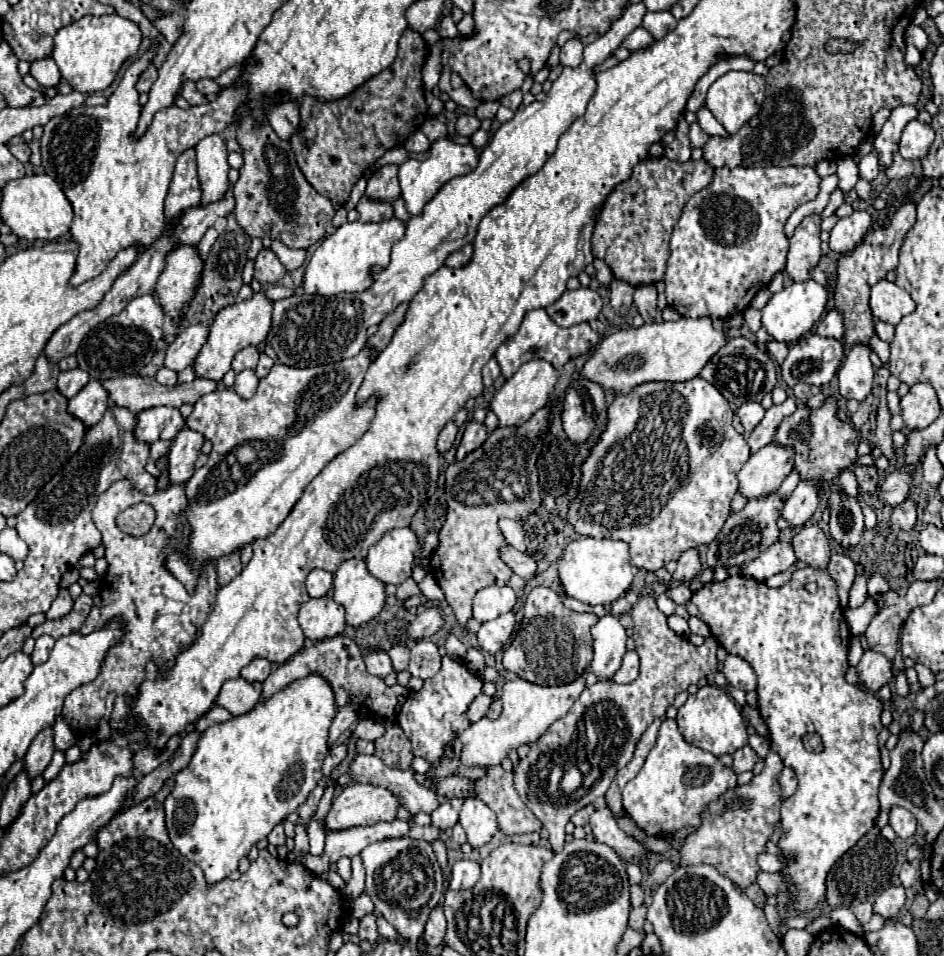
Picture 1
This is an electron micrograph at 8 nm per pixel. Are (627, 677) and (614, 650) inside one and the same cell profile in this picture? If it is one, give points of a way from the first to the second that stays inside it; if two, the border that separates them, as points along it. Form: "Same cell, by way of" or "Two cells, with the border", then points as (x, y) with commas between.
Two cells, with the border (612, 679), (612, 676), (614, 676), (614, 674), (620, 669), (622, 658), (624, 657), (624, 654), (627, 651)

